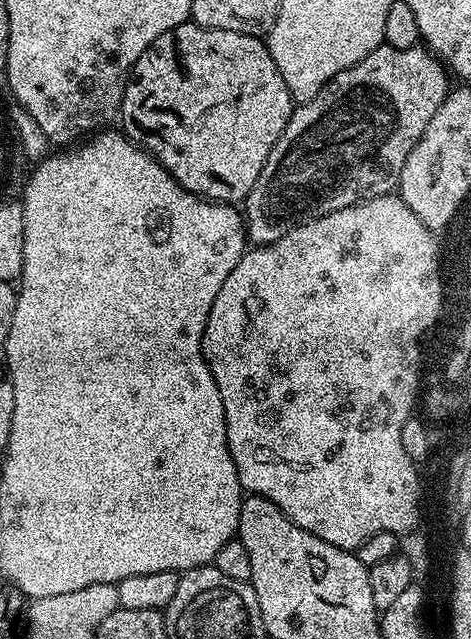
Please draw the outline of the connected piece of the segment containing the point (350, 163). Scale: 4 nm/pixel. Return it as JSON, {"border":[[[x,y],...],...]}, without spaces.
{"border":[[[383,44],[352,68],[341,70],[312,100],[295,105],[290,113],[280,140],[276,140],[244,203],[247,239],[254,244],[275,242],[291,226],[391,193],[412,148],[424,136],[428,120],[436,116],[436,108],[444,104],[451,89],[452,78],[442,59],[422,44],[407,50]]]}

